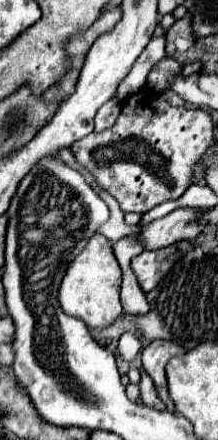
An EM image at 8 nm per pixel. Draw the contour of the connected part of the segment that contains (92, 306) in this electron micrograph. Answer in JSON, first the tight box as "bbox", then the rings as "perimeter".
{"bbox":[59,233,123,329],"perimeter":[[[97,233],[95,237],[91,237],[83,253],[75,257],[75,261],[67,269],[67,275],[63,277],[63,283],[59,289],[61,309],[67,315],[75,315],[77,319],[83,319],[91,329],[109,327],[123,313],[119,291],[121,291],[119,263],[113,255],[111,243],[101,233]]]}

